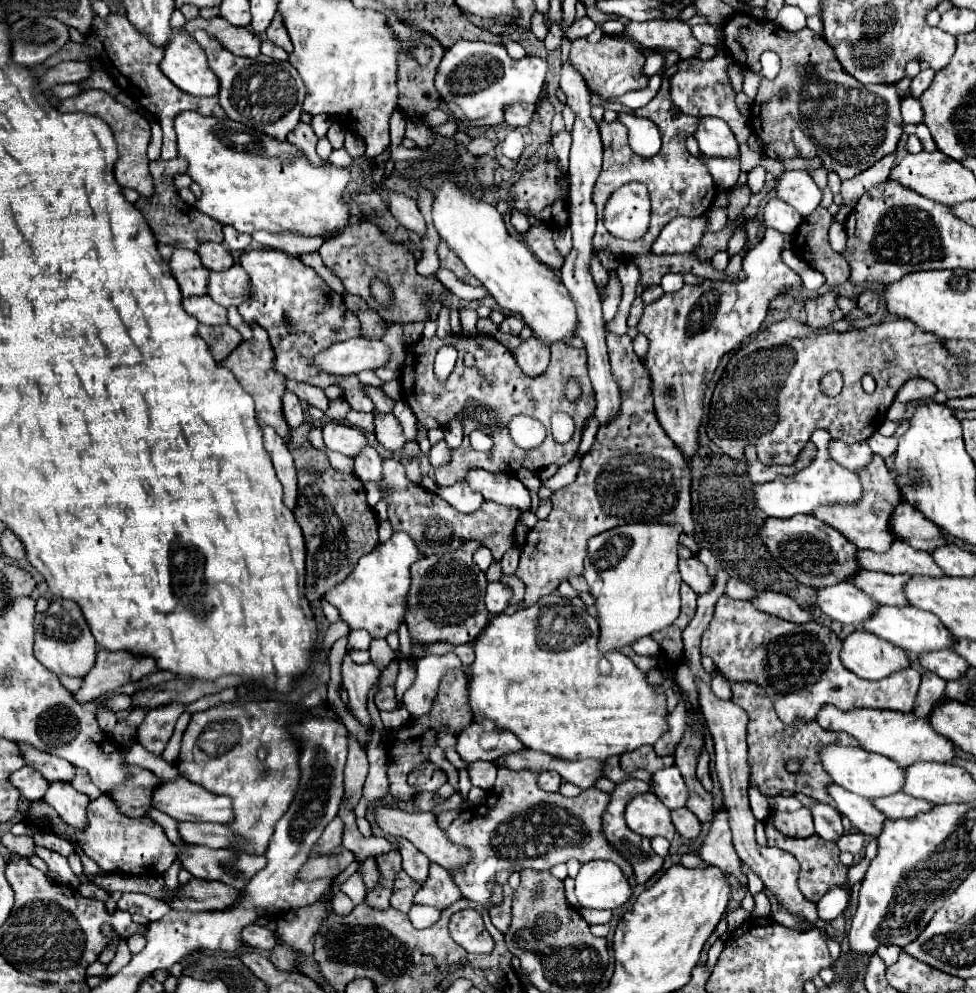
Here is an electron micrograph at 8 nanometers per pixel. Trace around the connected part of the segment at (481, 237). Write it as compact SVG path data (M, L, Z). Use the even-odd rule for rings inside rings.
M444 182L434 198L432 218L440 238L448 242L500 308L520 314L534 338L548 348L556 342L570 342L578 328L578 316L566 286L556 270L542 264L520 238L508 234L502 214L492 204L472 198L458 182Z

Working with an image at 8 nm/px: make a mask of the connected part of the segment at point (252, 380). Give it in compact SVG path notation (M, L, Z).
M252 326L254 330L254 340L250 342L242 342L228 358L226 362L222 362L222 366L226 366L228 370L232 370L232 374L236 376L236 380L242 384L242 388L254 398L256 402L256 416L258 416L258 424L260 426L272 426L282 438L284 442L290 440L290 426L284 420L284 412L282 412L282 396L284 396L284 376L278 376L272 370L274 364L274 352L270 348L268 336L264 328Z

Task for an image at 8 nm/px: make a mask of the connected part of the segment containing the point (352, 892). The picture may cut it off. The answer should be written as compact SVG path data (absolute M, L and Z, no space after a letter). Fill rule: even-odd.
M360 872L352 874L350 880L348 880L344 886L340 886L340 890L354 902L354 906L362 904L362 900L366 898L366 886L364 886L364 882L362 882Z

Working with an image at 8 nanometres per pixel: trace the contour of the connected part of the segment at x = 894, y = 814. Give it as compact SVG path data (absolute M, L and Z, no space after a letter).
M898 792L894 796L886 796L886 798L876 798L872 800L874 806L878 806L880 812L884 812L890 820L898 820L898 818L914 818L920 812L930 812L934 808L932 802L928 800L920 800L914 796L908 796L904 792Z

